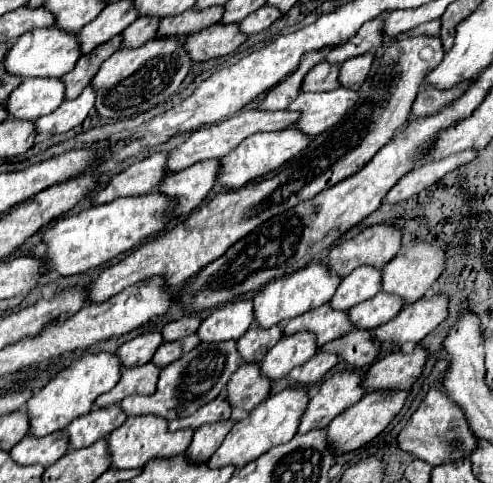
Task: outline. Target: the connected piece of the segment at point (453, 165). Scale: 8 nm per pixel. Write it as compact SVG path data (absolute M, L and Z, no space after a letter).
M465 151L465 153L459 153L459 155L447 157L443 161L437 161L437 163L427 163L427 165L415 167L413 171L409 171L407 175L403 175L393 185L393 189L389 189L389 193L385 195L383 201L387 201L387 203L399 203L399 201L405 201L407 197L417 195L419 191L427 189L429 185L433 185L435 181L439 181L449 171L457 169L459 165L465 165L465 163L473 161L475 155L477 155L475 151Z

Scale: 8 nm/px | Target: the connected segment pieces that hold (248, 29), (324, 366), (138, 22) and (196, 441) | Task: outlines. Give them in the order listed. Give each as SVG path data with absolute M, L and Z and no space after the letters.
M265 5L265 7L253 11L249 17L245 17L243 21L239 21L237 25L239 25L239 31L243 35L255 35L255 33L261 33L263 29L267 29L279 15L281 15L279 9Z
M317 353L317 355L313 355L305 365L293 369L293 371L289 373L289 379L291 379L295 385L301 385L301 387L313 385L313 383L317 383L337 361L339 361L337 355Z
M139 17L139 19L135 19L135 21L121 33L121 47L135 49L135 47L147 43L149 39L155 37L155 33L157 33L157 23L159 23L159 19L155 19L155 17Z
M221 421L213 425L203 425L193 433L193 441L187 449L187 459L189 463L205 463L221 445L229 429L233 427L233 421Z

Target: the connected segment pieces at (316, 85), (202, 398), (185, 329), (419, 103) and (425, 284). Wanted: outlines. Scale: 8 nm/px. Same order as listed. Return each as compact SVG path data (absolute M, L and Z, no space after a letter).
M321 61L319 65L315 65L307 73L307 77L303 79L301 89L303 91L331 91L331 89L341 87L339 69L341 69L341 65L333 65L329 61Z
M223 341L223 343L201 343L193 351L185 353L181 359L173 361L159 373L157 391L153 395L131 395L125 397L119 407L121 411L131 415L159 415L167 421L175 421L175 417L189 417L189 413L195 413L201 405L213 401L235 369L241 365L241 359L235 349L235 341Z
M185 315L185 317L177 319L177 321L167 323L163 327L163 331L161 331L163 341L167 341L167 343L169 341L179 341L179 339L183 339L187 335L193 335L197 331L199 323L201 323L201 319L197 315Z
M463 81L461 85L455 85L453 89L433 89L433 85L423 85L413 103L411 119L439 113L443 107L457 101L457 97L461 97L465 89L469 89L469 85L473 85L473 81Z
M413 245L405 247L395 255L383 269L381 277L381 291L387 291L391 295L397 295L403 299L403 305L411 305L417 299L423 299L427 289L435 283L435 279L443 271L443 261L445 261L445 251L437 245Z

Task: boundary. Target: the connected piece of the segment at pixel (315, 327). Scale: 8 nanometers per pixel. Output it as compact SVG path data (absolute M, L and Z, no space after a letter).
M321 305L321 309L313 309L309 313L303 313L303 317L295 317L291 319L285 329L283 329L283 337L291 337L299 331L309 331L315 335L317 339L317 347L343 337L345 333L349 333L351 323L345 311L335 311L329 309L327 305Z

